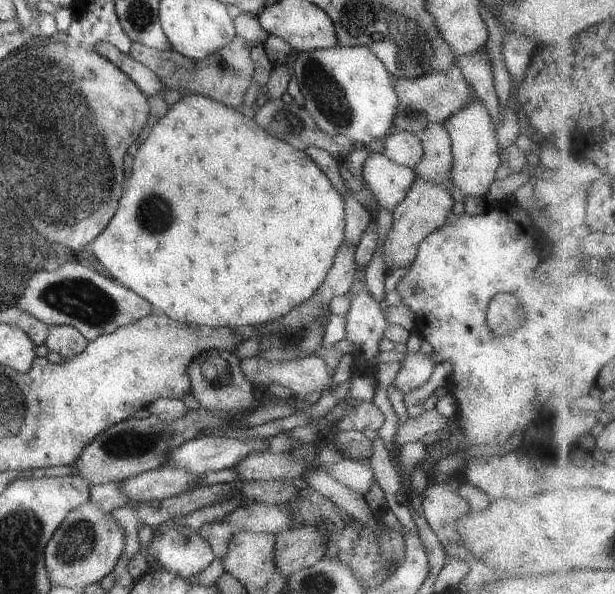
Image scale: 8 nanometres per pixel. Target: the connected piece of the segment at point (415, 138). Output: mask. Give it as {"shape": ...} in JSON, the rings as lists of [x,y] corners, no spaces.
{"shape":[[[395,131],[383,137],[382,157],[407,168],[415,168],[422,159],[419,133]]]}

